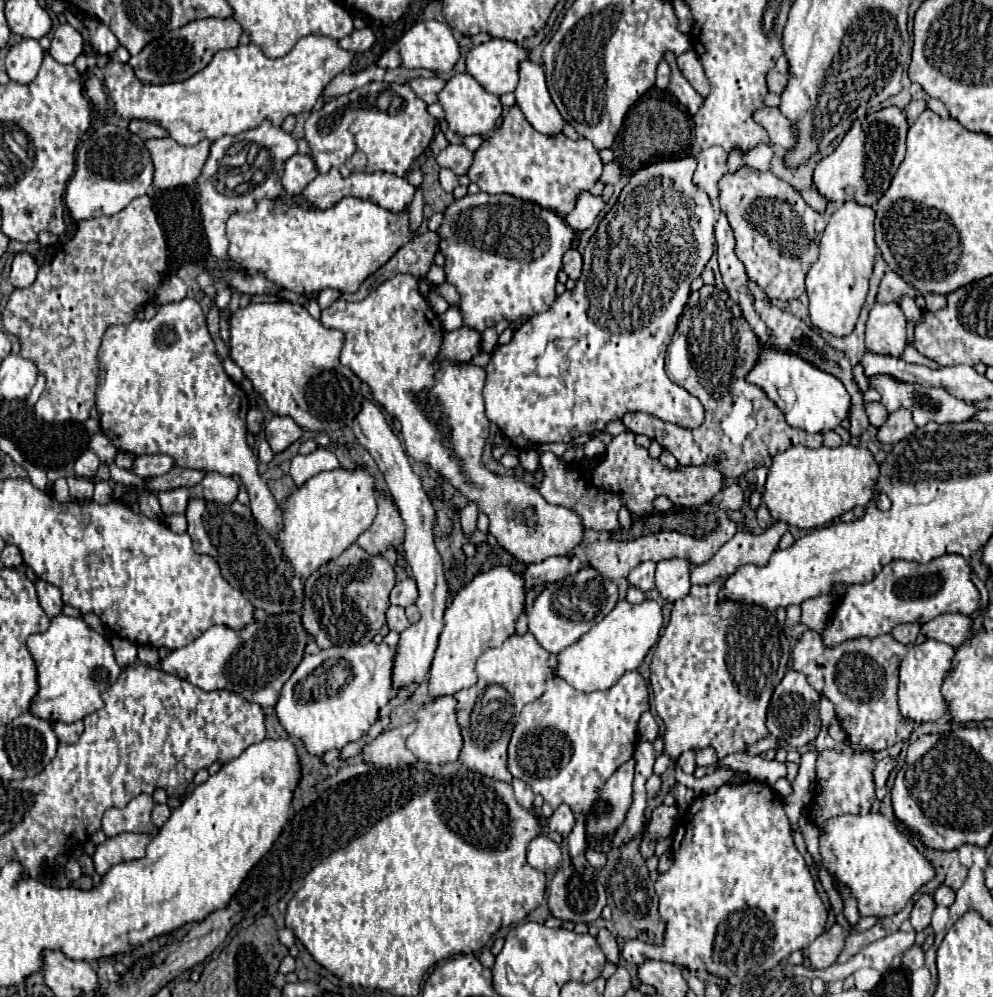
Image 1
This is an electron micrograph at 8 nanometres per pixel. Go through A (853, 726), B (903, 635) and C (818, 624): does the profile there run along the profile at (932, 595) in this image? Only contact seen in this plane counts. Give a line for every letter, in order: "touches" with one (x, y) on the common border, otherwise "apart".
A: touches (850, 639)
B: touches (904, 623)
C: touches (831, 616)

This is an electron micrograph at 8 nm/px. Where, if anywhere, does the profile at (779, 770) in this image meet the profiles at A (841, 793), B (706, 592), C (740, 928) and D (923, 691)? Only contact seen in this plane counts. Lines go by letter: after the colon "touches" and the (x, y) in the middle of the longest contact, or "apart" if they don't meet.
A: apart
B: touches (731, 753)
C: touches (761, 782)
D: apart

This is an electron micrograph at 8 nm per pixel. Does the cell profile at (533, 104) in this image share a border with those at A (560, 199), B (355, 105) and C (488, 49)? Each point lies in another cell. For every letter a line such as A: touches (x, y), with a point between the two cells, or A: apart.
A: touches (531, 123)
B: apart
C: touches (518, 73)

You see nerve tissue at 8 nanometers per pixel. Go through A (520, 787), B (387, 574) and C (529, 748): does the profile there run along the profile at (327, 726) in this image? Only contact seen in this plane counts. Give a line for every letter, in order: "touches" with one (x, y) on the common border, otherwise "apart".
A: apart
B: touches (347, 646)
C: apart

